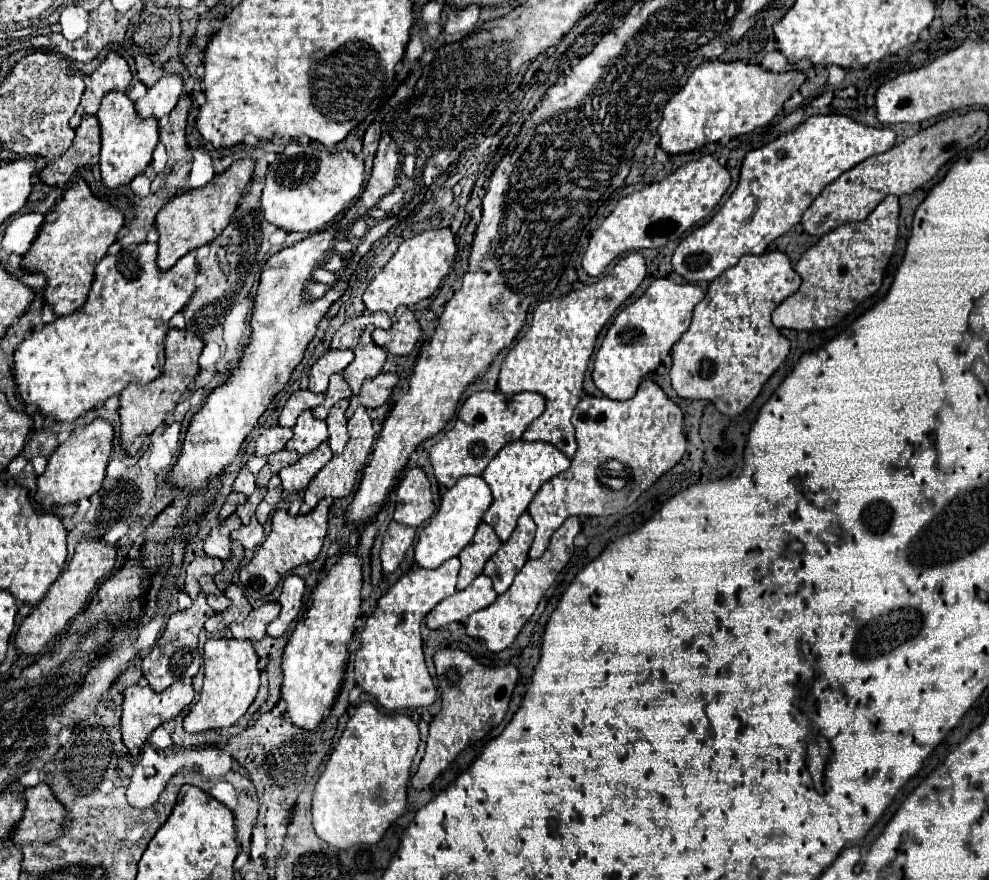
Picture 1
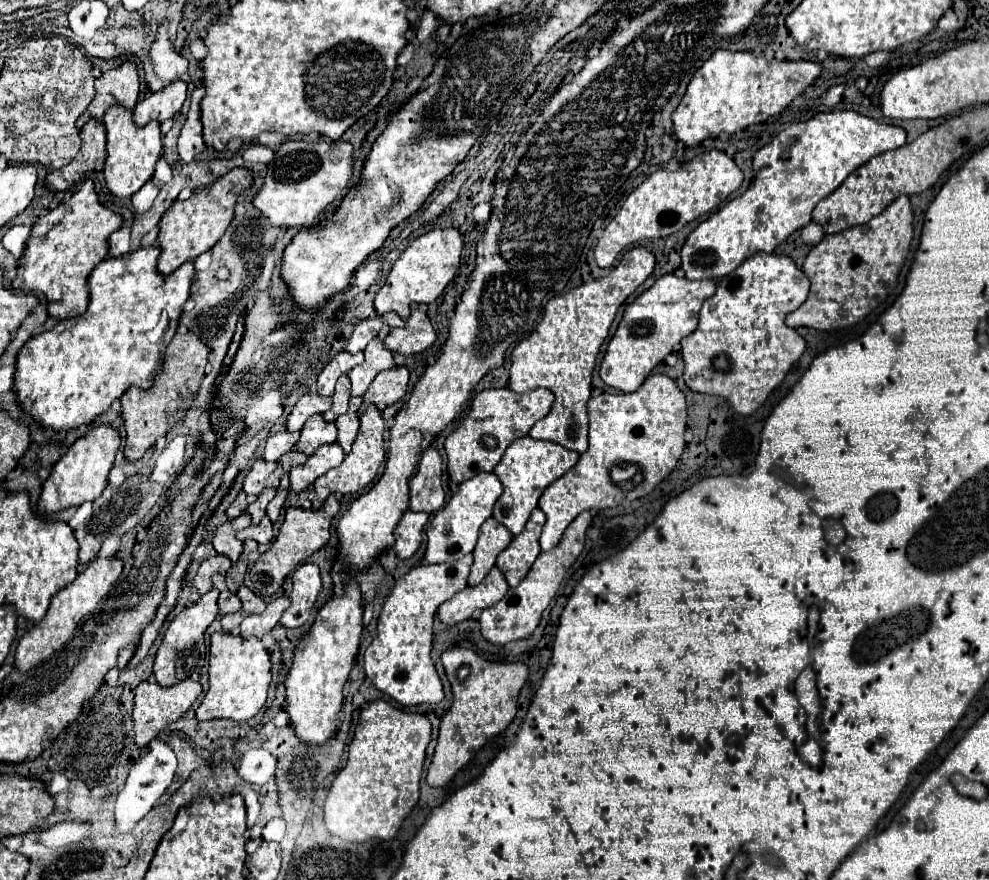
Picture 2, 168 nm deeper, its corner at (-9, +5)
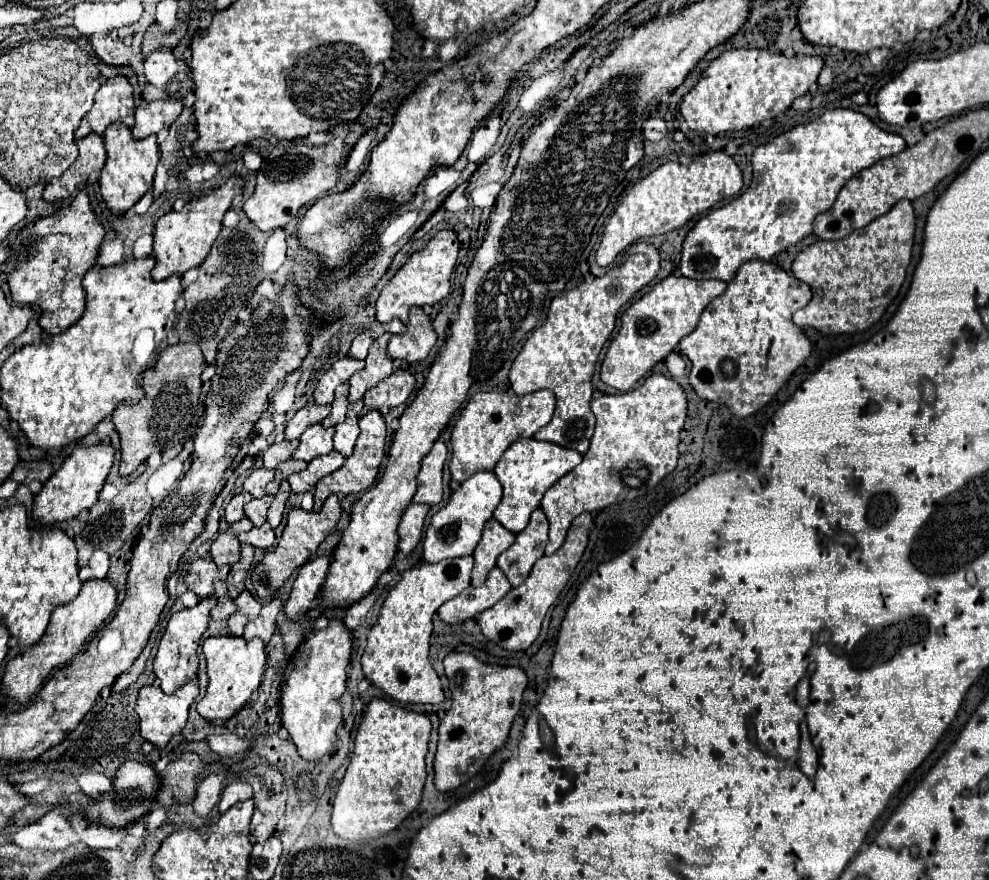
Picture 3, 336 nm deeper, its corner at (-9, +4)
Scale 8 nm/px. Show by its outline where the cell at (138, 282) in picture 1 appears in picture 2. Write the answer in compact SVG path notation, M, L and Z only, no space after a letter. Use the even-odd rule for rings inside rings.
M144 247L134 253L122 257L104 259L88 277L90 287L90 303L84 315L66 319L56 323L52 331L44 331L38 337L30 339L16 357L14 371L14 391L22 409L32 415L44 429L50 427L54 431L68 431L80 425L92 423L98 415L102 415L114 399L120 399L128 387L136 385L140 389L152 387L152 377L160 371L160 343L152 343L146 333L152 331L162 313L166 313L172 325L178 325L180 307L190 297L190 287L194 279L194 263L188 261L178 267L170 275L160 275L156 269L160 249Z

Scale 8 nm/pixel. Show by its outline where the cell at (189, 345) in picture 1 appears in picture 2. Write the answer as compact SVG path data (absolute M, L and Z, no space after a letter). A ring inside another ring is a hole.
M176 333L170 345L166 347L162 371L154 377L152 387L148 391L130 387L124 393L124 397L120 397L124 429L126 429L124 457L128 461L142 459L158 437L166 435L174 425L182 421L186 411L192 407L194 397L198 395L206 363L208 363L208 347L192 333Z

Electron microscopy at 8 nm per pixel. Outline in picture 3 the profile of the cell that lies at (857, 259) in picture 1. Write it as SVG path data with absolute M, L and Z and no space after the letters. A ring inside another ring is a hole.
M900 200L890 212L872 220L868 226L852 232L850 236L834 242L818 240L804 248L794 264L792 272L798 280L806 282L812 288L812 300L794 312L792 322L800 328L816 328L822 334L852 334L870 328L874 322L880 320L888 304L896 298L898 288L906 278L906 268L912 258L912 244L914 244L914 212L910 200Z

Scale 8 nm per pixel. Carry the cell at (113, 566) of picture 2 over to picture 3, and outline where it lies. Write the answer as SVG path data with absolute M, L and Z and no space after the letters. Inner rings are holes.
M106 578L82 582L80 594L72 602L54 608L54 612L50 616L50 624L48 624L44 636L40 638L40 642L28 646L18 658L10 658L6 662L6 672L4 672L2 684L8 690L2 690L2 692L10 698L16 698L18 702L28 702L30 696L38 692L38 688L42 686L42 682L46 680L50 670L60 664L68 664L74 658L74 654L78 654L82 650L84 642L106 622L106 618L116 608L116 596L118 596L116 586Z

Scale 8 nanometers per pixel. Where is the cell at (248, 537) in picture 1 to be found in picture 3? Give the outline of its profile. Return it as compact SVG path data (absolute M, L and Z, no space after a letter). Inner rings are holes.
M264 522L262 526L252 528L250 532L240 534L240 536L238 536L238 540L240 540L242 544L250 544L250 546L254 546L254 548L268 550L268 548L272 548L272 546L274 546L276 536L274 536L274 530L270 528L270 524L268 524L268 522Z

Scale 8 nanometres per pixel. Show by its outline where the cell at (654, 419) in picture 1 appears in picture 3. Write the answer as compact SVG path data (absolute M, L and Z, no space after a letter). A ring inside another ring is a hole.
M652 374L646 382L624 394L600 394L592 400L596 430L590 450L582 462L546 490L540 508L550 522L546 554L554 554L572 524L582 512L602 510L620 500L634 500L658 484L676 468L680 430L686 420L686 394L662 374Z

